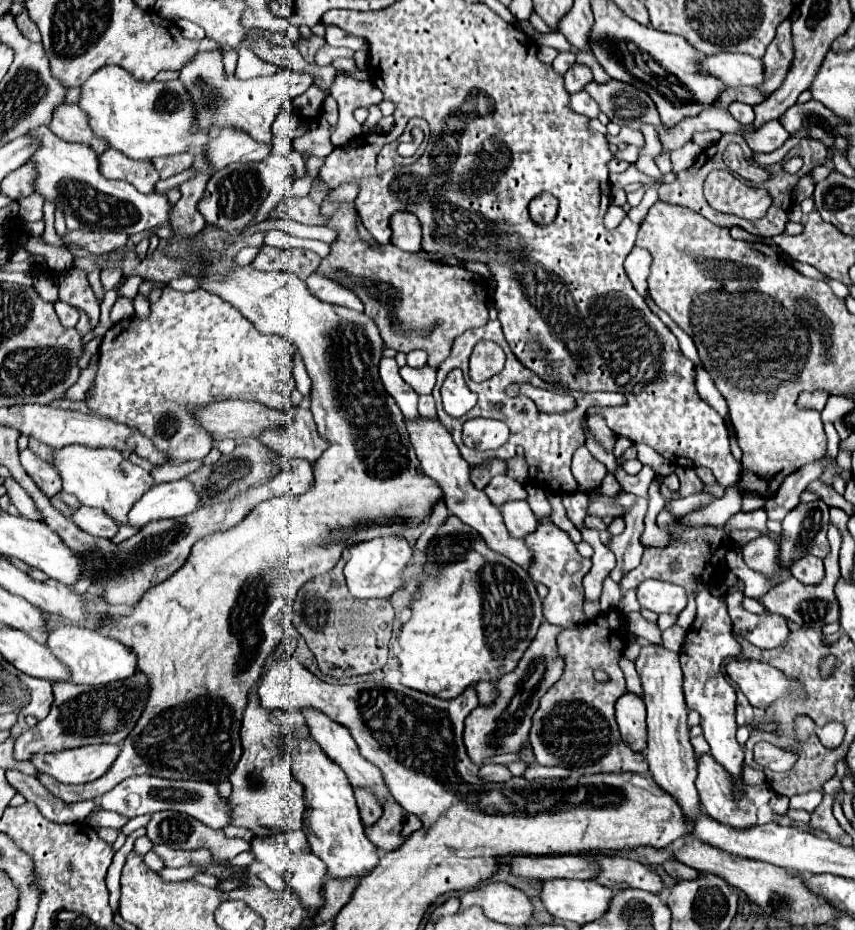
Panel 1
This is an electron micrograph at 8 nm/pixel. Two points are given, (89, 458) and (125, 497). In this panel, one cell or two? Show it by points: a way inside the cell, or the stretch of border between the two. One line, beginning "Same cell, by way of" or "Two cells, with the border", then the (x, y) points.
Same cell, by way of (106, 478)

